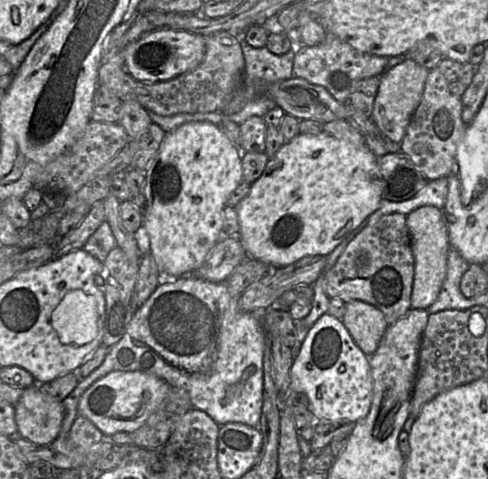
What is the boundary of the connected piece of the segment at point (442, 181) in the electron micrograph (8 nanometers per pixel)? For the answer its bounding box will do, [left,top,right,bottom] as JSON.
[348,177,448,241]

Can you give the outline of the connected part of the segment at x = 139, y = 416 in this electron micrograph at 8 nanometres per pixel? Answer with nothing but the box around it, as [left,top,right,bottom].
[78,371,171,437]

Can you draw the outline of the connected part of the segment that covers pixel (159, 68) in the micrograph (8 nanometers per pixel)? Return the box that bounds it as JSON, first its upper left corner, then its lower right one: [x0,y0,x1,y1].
[124,29,206,81]

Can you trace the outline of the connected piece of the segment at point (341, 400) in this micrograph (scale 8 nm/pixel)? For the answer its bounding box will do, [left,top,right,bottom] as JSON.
[290,314,373,424]

